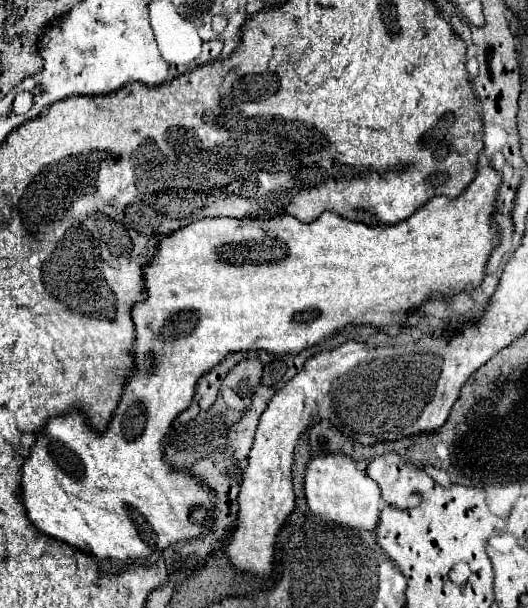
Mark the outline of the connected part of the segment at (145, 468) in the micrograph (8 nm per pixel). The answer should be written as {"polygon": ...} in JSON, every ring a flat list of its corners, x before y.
{"polygon":[[481,153,479,157,479,165,477,165,477,177,471,181,471,185,457,197,457,199,449,199,449,197,433,197,431,201,427,201,421,209,417,209,409,219,397,223,397,225,383,225,383,227,373,227,373,225,365,225,359,221,349,221,343,217,337,217,331,211,325,211,317,221,313,223,301,223,295,217,273,217,273,219,203,219,197,221,193,225,187,225,179,231,175,231,173,235,165,237,163,247,157,249,155,257,151,259,151,263,145,267,145,289,149,299,143,303,137,303,133,309,133,321,137,327,137,341,133,347,133,353,137,355,137,369,133,373,133,377,129,379,129,383,125,385,125,393,119,401,119,411,115,411,109,427,105,433,95,433,85,425,85,417,81,413,71,413,67,417,53,417,47,425,45,431,41,431,37,435,37,443,31,449,29,459,23,465,23,481,21,481,21,489,23,489,23,505,27,509,27,515,31,519,31,523,45,535,65,541,89,555,97,555,101,559,119,559,119,561,135,561,135,559,145,559,149,555,153,555,155,551,163,551,169,545,183,541,183,539,191,539,201,535,203,531,207,531,211,527,211,523,203,525,203,523,193,523,191,519,191,511,195,507,203,507,209,513,213,511,213,495,207,487,203,487,197,479,193,479,191,475,183,473,183,471,171,471,165,463,163,463,163,453,161,453,161,441,165,437,165,433,169,431,171,423,175,421,175,417,185,411,191,405,191,399,195,395,195,383,199,381,199,377,207,371,211,371,213,367,217,367,227,353,237,353,237,351,255,351,255,349,263,349,267,353,273,355,283,355,283,353,301,353,303,349,307,349,307,345,317,345,319,341,323,341,325,337,329,337,331,333,335,333,337,329,345,327,347,323,355,323,355,325,377,325,383,327,389,335,397,335,403,315,405,311,419,307,421,301,435,297,437,291,463,291,463,289,471,289,467,285,477,287,485,275,485,263,489,253,493,251,493,247,497,245,497,229,491,223,493,221,493,211,495,211,495,195,499,189,499,173,491,167,489,159]]}

